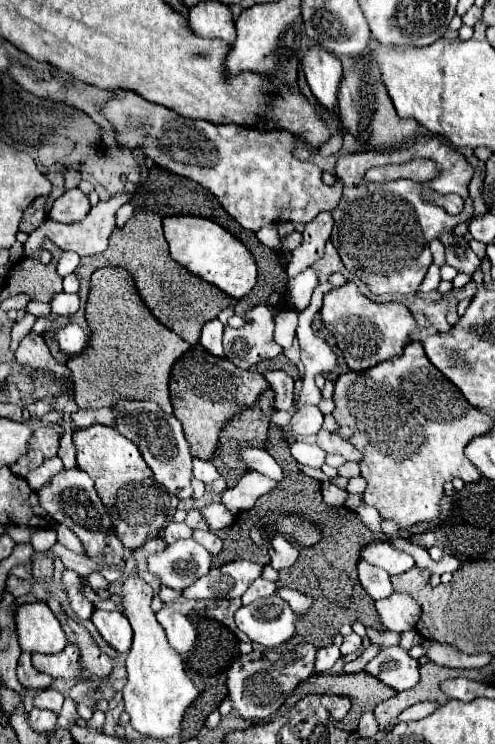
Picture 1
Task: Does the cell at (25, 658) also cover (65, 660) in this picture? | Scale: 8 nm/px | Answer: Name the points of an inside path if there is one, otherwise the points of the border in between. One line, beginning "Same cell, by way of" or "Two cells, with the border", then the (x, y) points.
Two cells, with the border (32, 653), (32, 663), (35, 667), (35, 670), (48, 674), (49, 676), (54, 676), (58, 679)

